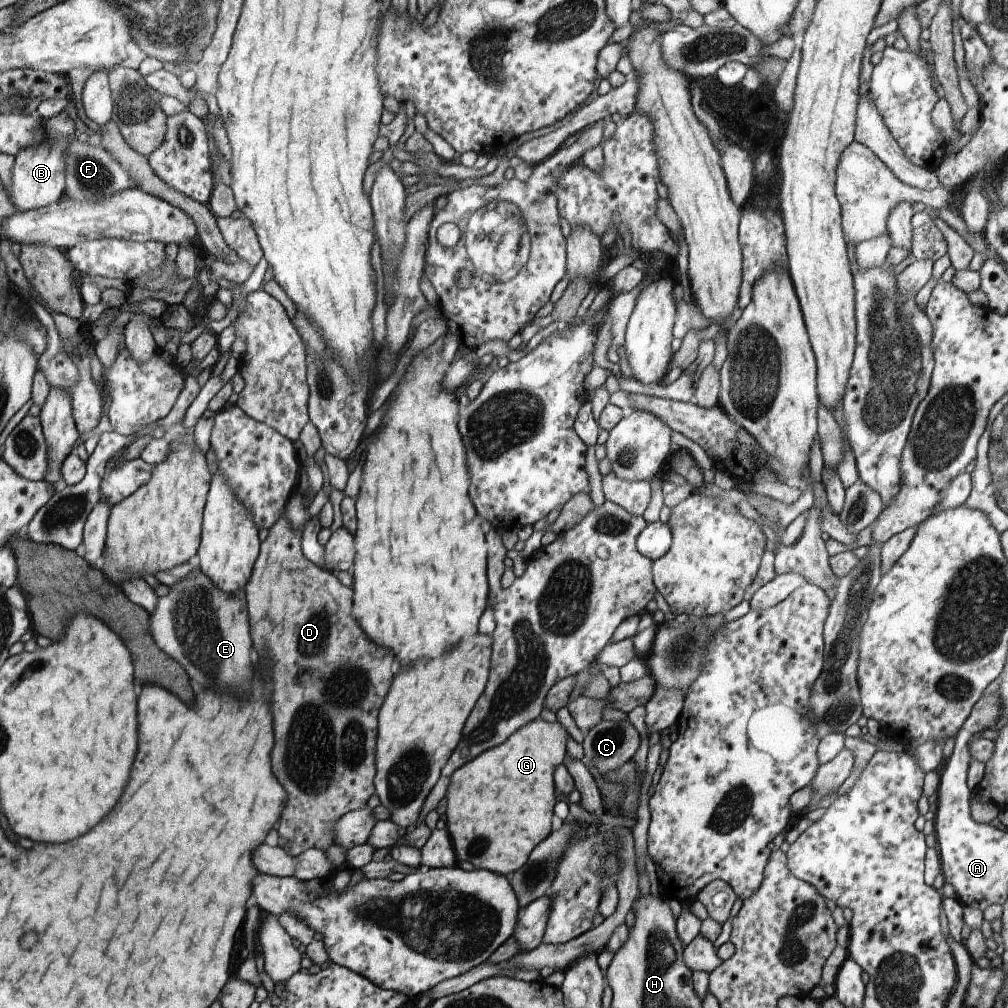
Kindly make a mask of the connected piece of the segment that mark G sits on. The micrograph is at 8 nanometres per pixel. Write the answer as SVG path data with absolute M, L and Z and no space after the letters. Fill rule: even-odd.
M538 717L521 726L503 743L484 751L454 771L446 791L447 811L445 814L447 815L446 829L451 836L458 863L466 860L466 862L472 862L476 869L488 869L489 871L505 876L510 876L526 864L532 850L552 832L552 815L554 814L554 805L557 803L554 771L557 766L560 766L564 762L565 755L567 754L566 741L568 740L568 736L568 731L566 731L566 728L559 721L548 722Z

